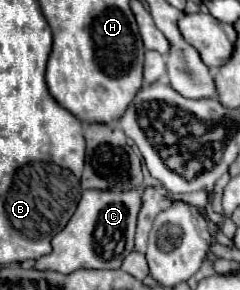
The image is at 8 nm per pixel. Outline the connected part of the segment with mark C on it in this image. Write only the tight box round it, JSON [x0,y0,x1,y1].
[35,191,141,273]

